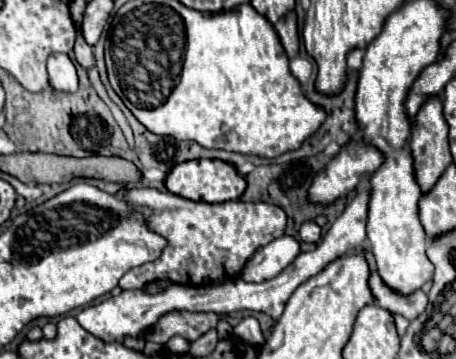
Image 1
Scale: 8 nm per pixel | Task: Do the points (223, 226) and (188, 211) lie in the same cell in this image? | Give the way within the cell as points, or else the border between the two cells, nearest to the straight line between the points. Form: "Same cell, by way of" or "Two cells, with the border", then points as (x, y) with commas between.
Same cell, by way of (203, 223)

